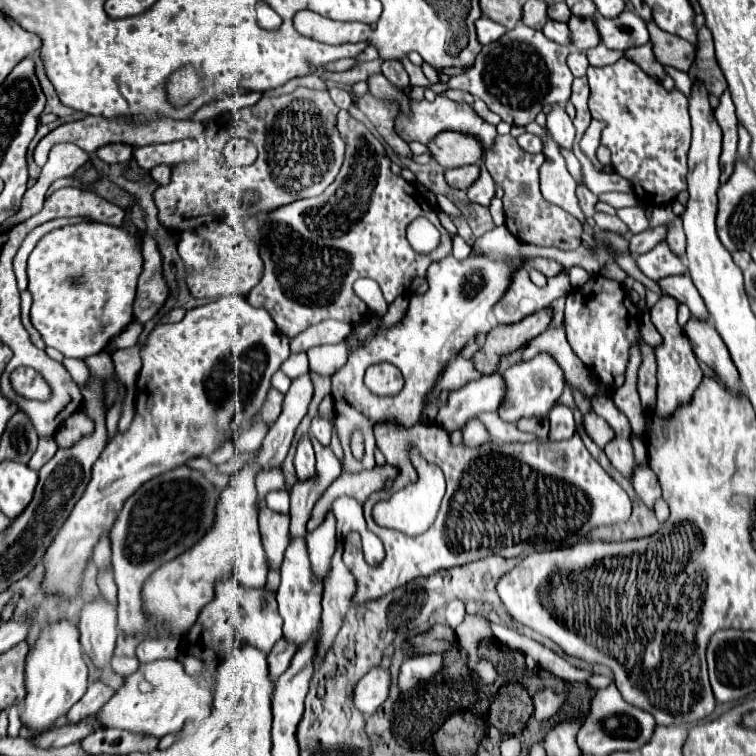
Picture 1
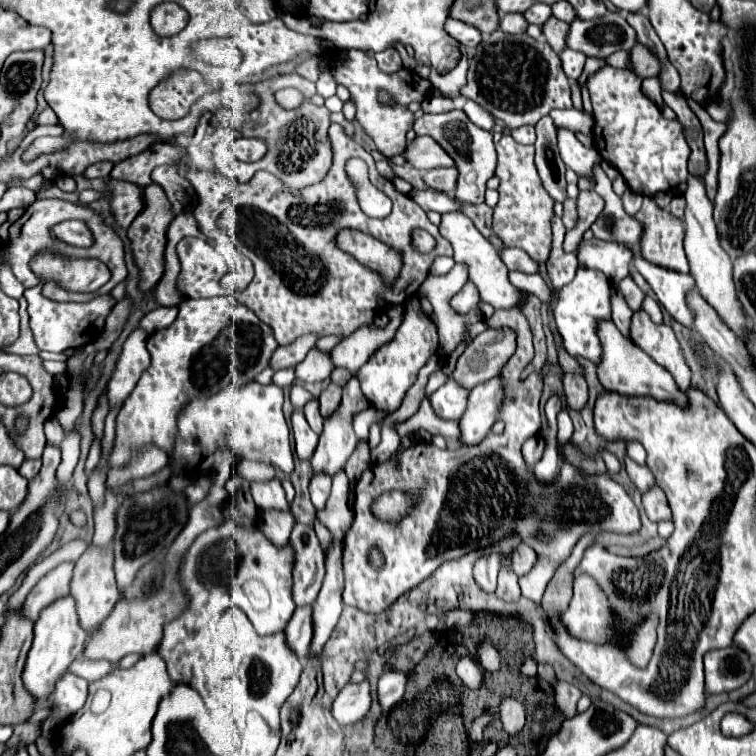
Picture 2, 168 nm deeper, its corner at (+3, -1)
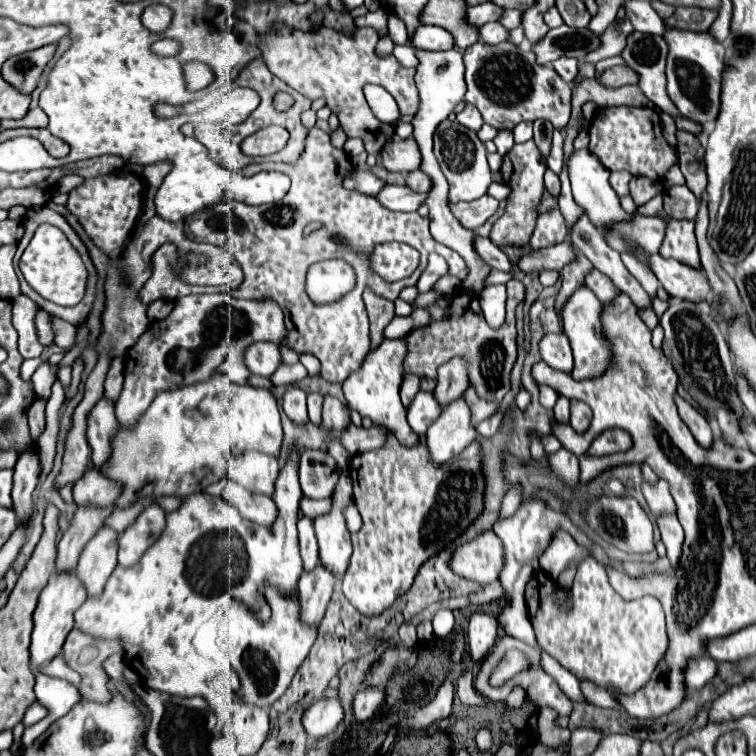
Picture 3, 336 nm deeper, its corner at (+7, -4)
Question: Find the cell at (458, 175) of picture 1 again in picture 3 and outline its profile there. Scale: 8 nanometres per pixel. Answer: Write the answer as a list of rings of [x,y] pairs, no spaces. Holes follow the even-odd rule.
[[[411,171],[405,175],[405,185],[415,193],[427,193],[431,189],[431,179],[423,171]]]

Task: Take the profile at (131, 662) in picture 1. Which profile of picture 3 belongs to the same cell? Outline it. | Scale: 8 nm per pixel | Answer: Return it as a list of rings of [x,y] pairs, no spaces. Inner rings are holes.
[[[61,655],[53,657],[53,661],[49,661],[49,665],[41,665],[41,669],[35,669],[35,671],[51,675],[51,677],[61,677],[61,679],[73,683],[73,685],[79,685],[79,681],[81,681],[81,677],[73,669],[67,667],[67,663],[63,661]]]

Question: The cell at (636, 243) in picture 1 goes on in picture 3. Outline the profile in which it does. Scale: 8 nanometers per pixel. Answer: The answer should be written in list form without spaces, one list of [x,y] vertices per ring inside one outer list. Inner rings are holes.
[[[565,239],[563,243],[553,245],[553,247],[529,251],[527,255],[523,255],[517,261],[517,265],[525,273],[541,273],[547,269],[561,271],[563,265],[567,265],[571,259],[573,259],[573,247],[571,247],[569,239]]]

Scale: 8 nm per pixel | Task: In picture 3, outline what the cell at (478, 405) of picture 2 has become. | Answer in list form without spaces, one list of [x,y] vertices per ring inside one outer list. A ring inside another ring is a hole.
[[[463,399],[453,401],[425,433],[429,459],[435,463],[447,463],[459,455],[475,439],[475,435],[477,431],[471,425],[471,411],[467,403]]]

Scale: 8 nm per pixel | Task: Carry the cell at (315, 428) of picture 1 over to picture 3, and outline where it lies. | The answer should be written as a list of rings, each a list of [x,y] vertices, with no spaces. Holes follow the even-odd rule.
[[[309,393],[309,395],[307,395],[309,419],[311,419],[313,425],[321,423],[321,405],[323,405],[323,395],[319,395],[319,393]]]

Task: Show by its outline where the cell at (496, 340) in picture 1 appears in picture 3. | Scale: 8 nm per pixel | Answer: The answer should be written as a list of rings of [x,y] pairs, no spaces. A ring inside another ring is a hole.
[[[451,359],[449,363],[439,367],[439,379],[437,379],[437,387],[433,389],[433,397],[437,399],[439,405],[447,407],[451,401],[463,395],[467,385],[469,385],[469,377],[467,377],[465,361]]]

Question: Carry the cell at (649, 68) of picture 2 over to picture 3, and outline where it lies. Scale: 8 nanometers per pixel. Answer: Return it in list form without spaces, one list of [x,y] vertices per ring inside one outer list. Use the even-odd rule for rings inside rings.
[[[611,67],[611,69],[605,69],[597,81],[607,89],[617,89],[623,85],[635,85],[637,73],[631,67]]]

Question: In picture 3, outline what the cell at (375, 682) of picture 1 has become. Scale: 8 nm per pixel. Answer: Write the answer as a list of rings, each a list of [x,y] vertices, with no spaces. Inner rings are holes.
[[[333,697],[327,701],[313,703],[307,709],[305,717],[301,719],[301,725],[303,725],[309,739],[321,739],[321,737],[329,735],[339,725],[341,719],[343,719],[343,707]]]

